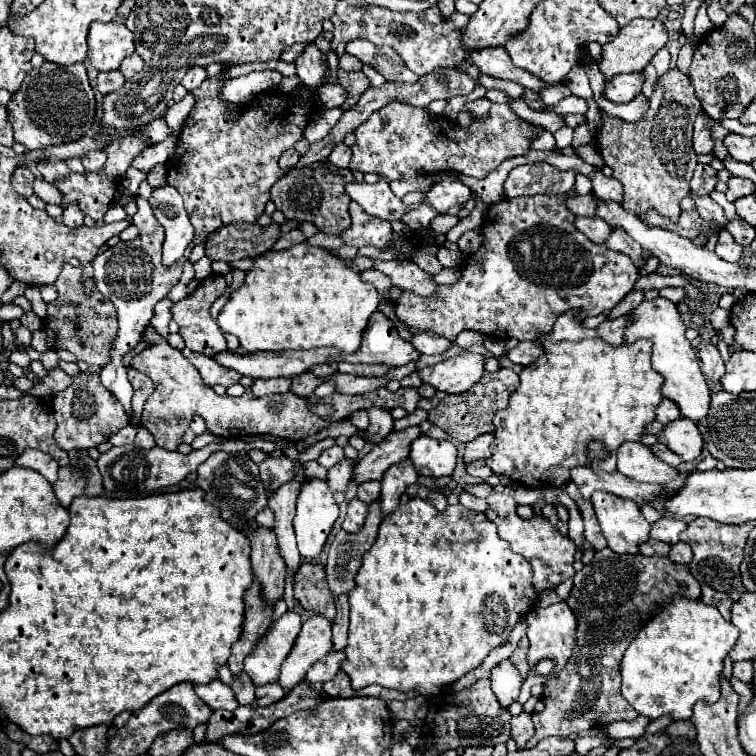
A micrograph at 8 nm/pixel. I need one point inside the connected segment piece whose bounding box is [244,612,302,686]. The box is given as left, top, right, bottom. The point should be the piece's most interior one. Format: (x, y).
(263, 666)

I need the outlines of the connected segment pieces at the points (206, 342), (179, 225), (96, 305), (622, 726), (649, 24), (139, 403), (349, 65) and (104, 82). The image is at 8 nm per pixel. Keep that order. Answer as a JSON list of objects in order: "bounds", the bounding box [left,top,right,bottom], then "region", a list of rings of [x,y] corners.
[{"bounds":[170,274,226,356],"region":[[[210,274],[208,278],[204,278],[198,288],[188,294],[184,300],[176,302],[170,312],[172,312],[172,320],[180,326],[180,336],[184,338],[186,346],[192,350],[192,352],[198,352],[198,354],[204,354],[204,356],[212,356],[214,352],[222,352],[226,350],[226,338],[220,330],[220,326],[216,324],[216,320],[210,318],[208,314],[208,308],[210,304],[226,290],[226,282],[224,282],[224,276],[220,274]]]},{"bounds":[148,184,194,267],"region":[[[168,184],[154,188],[148,202],[154,210],[154,216],[164,226],[162,264],[169,267],[184,255],[194,238],[194,228],[186,216],[186,210],[182,206],[182,196],[176,192],[176,188]]]},{"bounds":[44,264,118,366],"region":[[[64,264],[58,280],[54,282],[58,298],[48,304],[48,316],[44,320],[48,350],[68,350],[86,366],[106,366],[110,362],[112,342],[118,336],[118,318],[114,304],[106,300],[96,288],[86,294],[82,284],[82,268]]]},{"bounds":[606,716,650,738],"region":[[[638,716],[634,720],[616,720],[606,724],[606,734],[610,738],[640,738],[644,734],[644,728],[650,720],[646,716]]]},{"bounds":[596,20,668,82],"region":[[[632,20],[628,26],[620,28],[618,36],[602,46],[600,60],[596,62],[600,66],[600,72],[606,82],[610,82],[618,74],[630,74],[636,70],[644,70],[644,66],[652,60],[652,56],[666,44],[668,34],[664,30],[664,24],[658,20]]]},{"bounds":[128,368,154,422],"region":[[[128,368],[128,378],[130,378],[130,384],[134,386],[132,408],[134,408],[134,422],[138,422],[140,412],[142,412],[142,406],[144,406],[146,398],[150,396],[154,384],[152,384],[152,380],[150,380],[146,374],[142,374],[142,372],[134,370],[134,368]]]},{"bounds":[340,54,362,72],"region":[[[344,54],[340,58],[340,68],[346,72],[358,72],[358,70],[362,70],[362,62],[350,54]]]},{"bounds":[98,70,124,94],"region":[[[110,70],[110,72],[98,72],[98,90],[102,94],[118,92],[124,86],[124,76],[120,70]]]}]

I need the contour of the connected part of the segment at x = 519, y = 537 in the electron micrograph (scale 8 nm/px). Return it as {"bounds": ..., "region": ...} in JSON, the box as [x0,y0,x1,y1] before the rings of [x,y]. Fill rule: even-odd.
{"bounds":[484,494,576,594],"region":[[[490,494],[486,498],[488,502],[488,510],[484,512],[486,518],[490,522],[494,522],[498,526],[498,534],[502,536],[502,540],[506,540],[510,544],[510,548],[518,554],[522,554],[532,570],[534,570],[534,586],[538,590],[538,594],[546,588],[554,588],[556,584],[568,580],[574,576],[574,554],[576,554],[576,544],[568,538],[568,536],[562,536],[558,532],[558,528],[554,528],[544,516],[540,514],[534,514],[532,518],[528,520],[522,520],[518,514],[516,514],[516,502],[510,498],[510,496],[504,496],[504,494]]]}

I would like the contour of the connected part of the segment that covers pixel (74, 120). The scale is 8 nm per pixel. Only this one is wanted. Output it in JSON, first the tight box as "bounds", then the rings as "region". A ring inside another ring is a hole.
{"bounds":[6,62,98,150],"region":[[[44,62],[40,68],[30,70],[6,108],[14,128],[14,140],[24,144],[28,150],[74,142],[82,136],[92,136],[98,132],[94,120],[96,100],[82,62],[70,66]]]}

